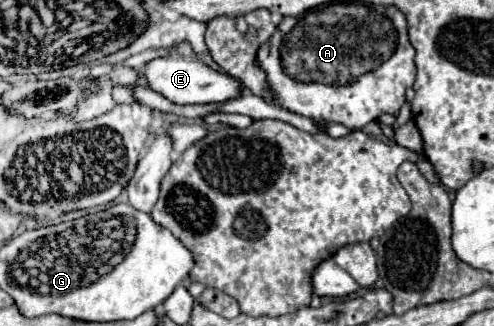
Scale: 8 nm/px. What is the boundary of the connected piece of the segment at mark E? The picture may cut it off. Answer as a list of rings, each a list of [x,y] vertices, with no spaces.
[[[160,57],[154,59],[146,65],[144,75],[150,83],[150,89],[154,89],[156,93],[164,95],[166,99],[170,99],[172,103],[178,105],[188,105],[188,103],[200,103],[200,105],[208,105],[208,103],[224,103],[230,99],[236,99],[244,93],[244,85],[240,79],[226,75],[222,71],[212,69],[210,65],[198,61],[198,59],[176,59],[176,57]]]

